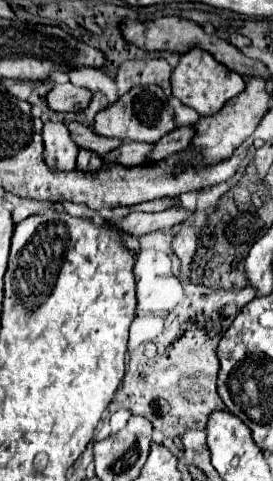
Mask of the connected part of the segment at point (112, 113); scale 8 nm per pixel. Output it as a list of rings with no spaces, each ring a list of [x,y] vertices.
[[[134,86],[128,94],[120,96],[114,104],[100,110],[94,118],[94,130],[102,136],[120,138],[120,140],[134,140],[134,142],[158,142],[164,134],[176,128],[174,114],[170,100],[166,98],[160,86]]]

